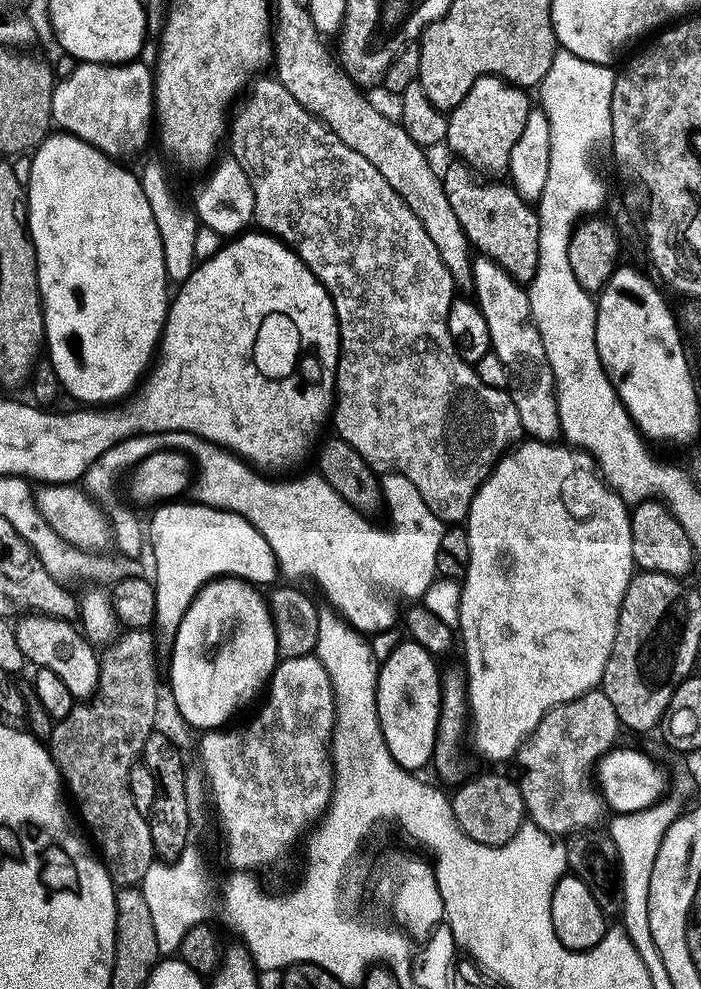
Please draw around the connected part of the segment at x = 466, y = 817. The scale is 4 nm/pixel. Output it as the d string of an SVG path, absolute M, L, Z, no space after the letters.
M480 776L459 785L451 797L454 818L458 826L474 842L491 848L501 848L510 843L526 823L524 799L519 783L504 776Z

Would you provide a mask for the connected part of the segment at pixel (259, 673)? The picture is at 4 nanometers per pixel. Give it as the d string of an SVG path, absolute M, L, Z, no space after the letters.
M223 578L206 585L182 613L181 629L171 645L172 696L176 699L176 708L190 727L197 728L197 733L227 729L235 721L232 719L243 708L250 707L259 692L261 695L267 689L276 665L282 660L269 601L255 584Z

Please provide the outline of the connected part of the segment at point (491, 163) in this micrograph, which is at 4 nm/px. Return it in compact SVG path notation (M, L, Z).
M487 76L474 82L474 90L448 116L449 132L446 148L453 152L457 161L463 162L477 173L488 178L507 173L514 146L526 130L526 118L534 110L534 100L527 91L499 80L497 76Z

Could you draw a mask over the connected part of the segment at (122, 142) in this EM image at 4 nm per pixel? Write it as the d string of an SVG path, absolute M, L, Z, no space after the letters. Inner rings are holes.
M133 62L131 64L81 64L68 77L61 79L52 95L52 123L61 133L78 138L111 156L117 162L128 162L131 156L148 148L148 139L154 136L156 111L156 77L153 69Z

